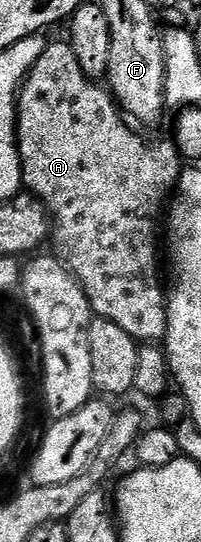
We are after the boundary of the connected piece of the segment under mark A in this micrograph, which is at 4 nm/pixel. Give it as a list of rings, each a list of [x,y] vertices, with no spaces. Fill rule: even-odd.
[[[51,41],[47,45],[44,56],[36,60],[30,70],[30,75],[22,83],[18,91],[18,154],[22,157],[22,184],[34,197],[39,198],[46,206],[46,212],[52,223],[53,253],[58,261],[63,262],[71,276],[80,284],[84,296],[88,296],[91,311],[104,320],[112,320],[112,324],[124,328],[128,336],[132,336],[142,344],[158,344],[165,339],[168,328],[168,312],[166,311],[167,291],[162,291],[162,278],[158,275],[158,238],[160,242],[160,227],[164,222],[164,211],[171,201],[178,184],[178,177],[184,169],[184,159],[178,152],[177,145],[170,142],[145,142],[138,134],[130,131],[131,123],[124,120],[124,115],[118,108],[113,94],[105,85],[95,79],[84,76],[80,63],[76,60],[76,52],[72,52],[69,41]]]

